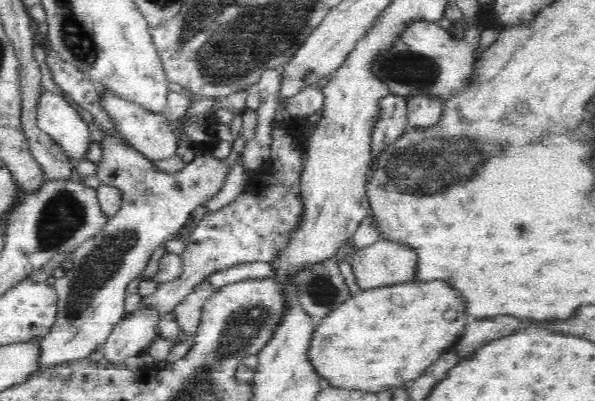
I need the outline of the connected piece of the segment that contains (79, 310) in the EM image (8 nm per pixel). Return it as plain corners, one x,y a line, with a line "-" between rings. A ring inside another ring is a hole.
103,136
103,141
101,143
103,146
102,149
102,159
98,164
98,170
96,171
96,175
101,183
101,185
108,185
109,187
114,187
120,193
121,203
120,208
116,210
116,214
102,225
102,228
96,233
93,234
90,238
87,238
85,241
82,241
73,251
70,258
70,268
65,269
65,273
63,273
63,277
59,277
59,280
56,280
53,283
53,287
57,290
58,295
58,308
55,323
50,327
49,333
45,335
43,339
43,343
41,343
41,363
39,363
39,369
46,368
47,366
52,366
55,362
72,360
75,358
87,357
95,348
101,348
101,346
106,342
107,336
110,334
111,328
114,327
115,324
125,315
124,308
124,297
125,291
127,291
127,285
131,283
131,281
135,281
135,279
140,278
142,271
147,267
147,263
149,263
149,259
151,259
151,255
155,253
155,249
161,245
164,241
171,240
172,238
176,238
179,235
179,230
183,229
190,221
191,216
203,203
207,203
207,201
211,201
223,187
225,187
225,183
227,183
227,175
229,175
229,171
231,171
231,165
227,163
225,159
219,159
219,157
215,157
211,152
198,152
196,156
187,161
185,167
176,171
175,173
167,173
159,170
152,161
149,161
142,153
139,153
133,147
129,146
129,144
121,140
115,140
115,138
109,138
109,136

